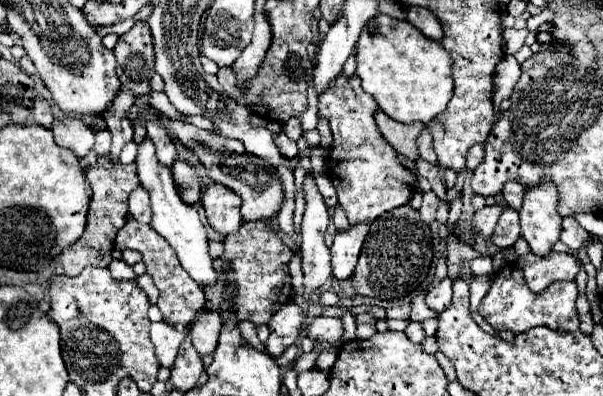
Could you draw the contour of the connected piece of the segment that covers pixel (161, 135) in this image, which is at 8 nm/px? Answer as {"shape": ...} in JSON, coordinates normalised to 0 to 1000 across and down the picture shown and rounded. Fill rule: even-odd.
{"shape":[[[259,308],[245,313],[242,328],[245,328],[245,348],[252,354],[252,364],[259,374],[262,409],[275,424],[285,424],[289,399],[292,399],[292,369],[289,369],[285,343],[275,333],[275,323],[269,313],[259,313]]]}

